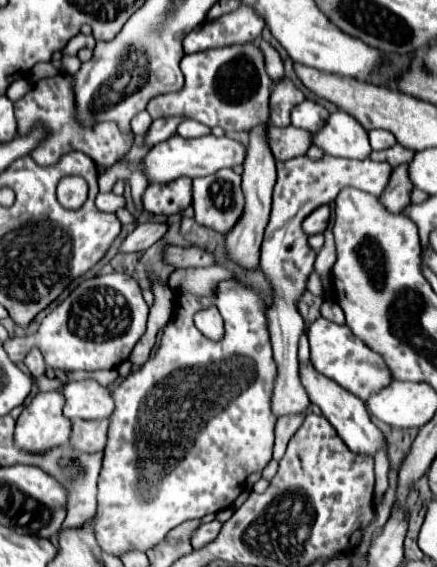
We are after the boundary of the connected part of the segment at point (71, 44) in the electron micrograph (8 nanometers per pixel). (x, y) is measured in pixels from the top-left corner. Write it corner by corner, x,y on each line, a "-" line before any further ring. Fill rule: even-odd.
77,34
77,36
73,36
69,42
67,42
67,46
65,46
65,50
63,50
63,54
77,54
81,48
89,48
94,49
96,41
93,36
85,36
85,34

